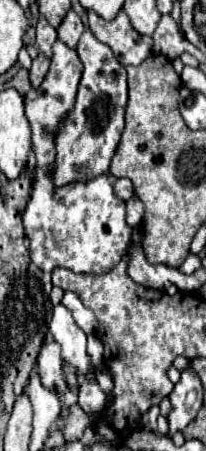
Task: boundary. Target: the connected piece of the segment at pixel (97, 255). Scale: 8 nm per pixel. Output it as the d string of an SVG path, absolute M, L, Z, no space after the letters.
M62 41L54 43L50 71L36 89L36 99L26 101L26 119L32 129L32 151L36 155L30 201L22 213L22 225L30 239L30 259L42 271L66 267L74 273L102 275L120 263L128 249L132 227L126 223L126 205L114 193L110 175L100 175L86 183L54 187L54 137L64 117L74 109L78 83L82 77L82 61L74 49Z

